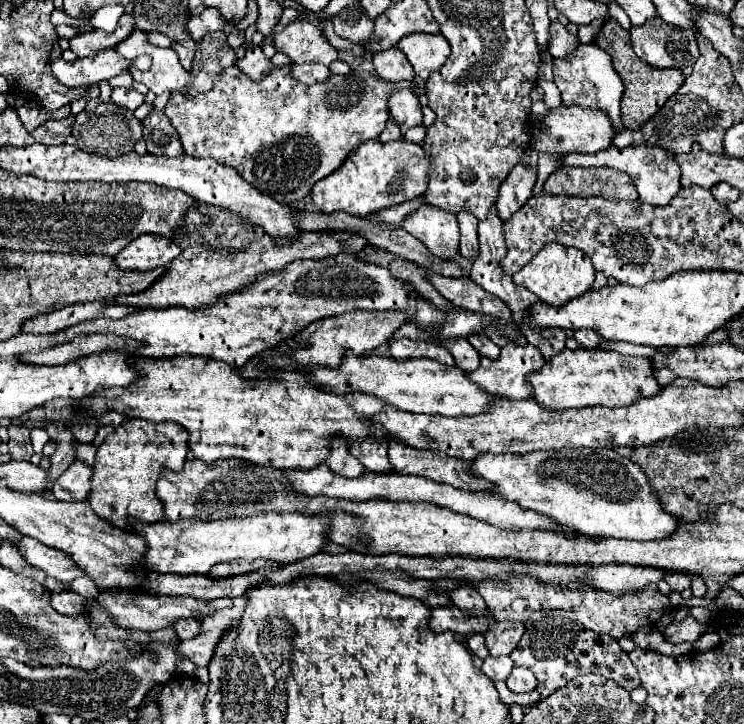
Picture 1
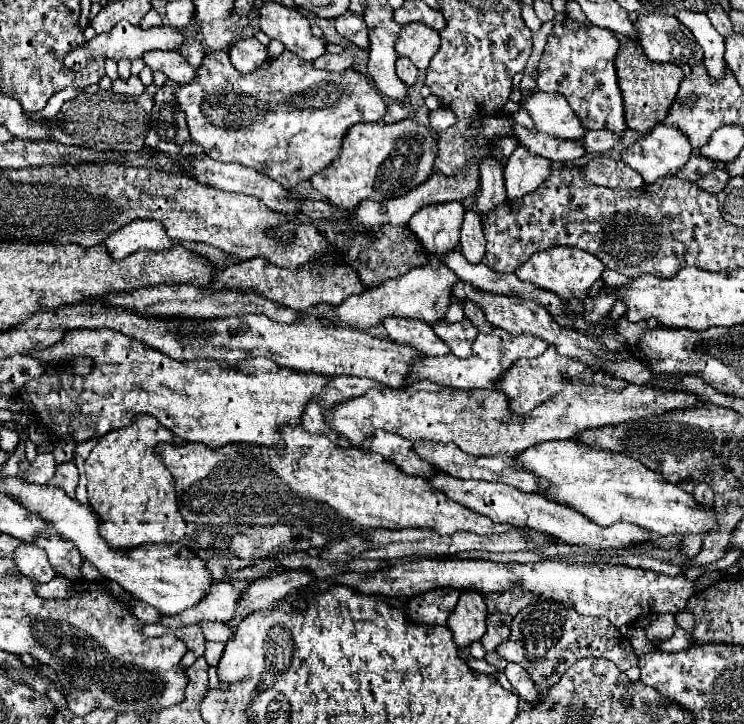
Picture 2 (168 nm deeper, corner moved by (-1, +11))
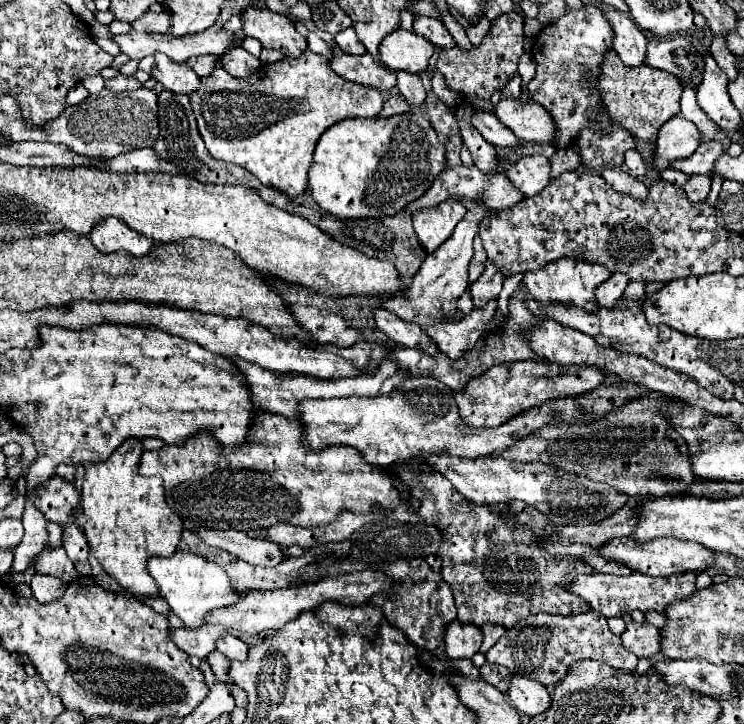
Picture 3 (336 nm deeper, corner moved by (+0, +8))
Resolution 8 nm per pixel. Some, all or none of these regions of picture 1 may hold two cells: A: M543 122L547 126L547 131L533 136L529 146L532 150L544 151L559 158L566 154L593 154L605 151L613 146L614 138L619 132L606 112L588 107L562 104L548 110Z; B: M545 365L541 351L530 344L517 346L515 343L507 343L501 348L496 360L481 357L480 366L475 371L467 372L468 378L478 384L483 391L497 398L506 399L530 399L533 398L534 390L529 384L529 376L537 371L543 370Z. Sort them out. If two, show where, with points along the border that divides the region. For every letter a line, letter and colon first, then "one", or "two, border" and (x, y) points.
A: one
B: one

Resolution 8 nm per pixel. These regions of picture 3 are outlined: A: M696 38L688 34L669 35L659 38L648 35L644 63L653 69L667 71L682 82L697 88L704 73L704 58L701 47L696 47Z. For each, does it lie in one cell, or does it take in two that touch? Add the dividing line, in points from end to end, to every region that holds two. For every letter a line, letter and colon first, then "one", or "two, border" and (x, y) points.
A: one

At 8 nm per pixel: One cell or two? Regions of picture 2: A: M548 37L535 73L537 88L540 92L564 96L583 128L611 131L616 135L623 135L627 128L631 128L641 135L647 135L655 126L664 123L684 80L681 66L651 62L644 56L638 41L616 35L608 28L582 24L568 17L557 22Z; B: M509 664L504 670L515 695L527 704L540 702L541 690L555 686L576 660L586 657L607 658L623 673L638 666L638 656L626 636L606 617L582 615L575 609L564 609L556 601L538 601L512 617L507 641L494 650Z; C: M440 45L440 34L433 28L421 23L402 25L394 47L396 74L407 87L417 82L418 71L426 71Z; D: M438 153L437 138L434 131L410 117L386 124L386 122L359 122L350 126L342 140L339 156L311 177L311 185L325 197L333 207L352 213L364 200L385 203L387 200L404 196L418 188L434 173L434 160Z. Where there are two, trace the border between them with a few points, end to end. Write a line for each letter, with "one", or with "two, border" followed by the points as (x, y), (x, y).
A: two, border (616, 35), (619, 45), (613, 63), (627, 127)
B: two, border (509, 663), (514, 662), (521, 666), (540, 690)
C: two, border (397, 57), (406, 57), (418, 70)
D: one

